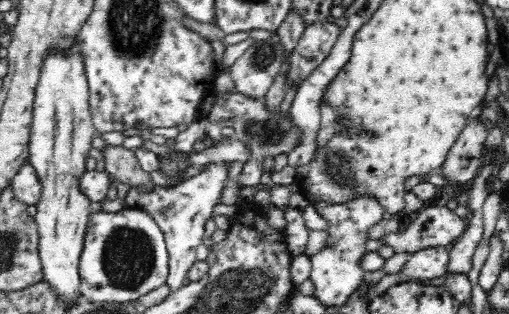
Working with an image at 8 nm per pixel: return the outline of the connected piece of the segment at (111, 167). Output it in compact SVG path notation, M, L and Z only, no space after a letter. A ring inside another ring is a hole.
M106 141L102 148L105 170L113 180L130 185L146 185L154 189L150 172L145 172L138 164L133 149L124 147L123 143L112 144Z

